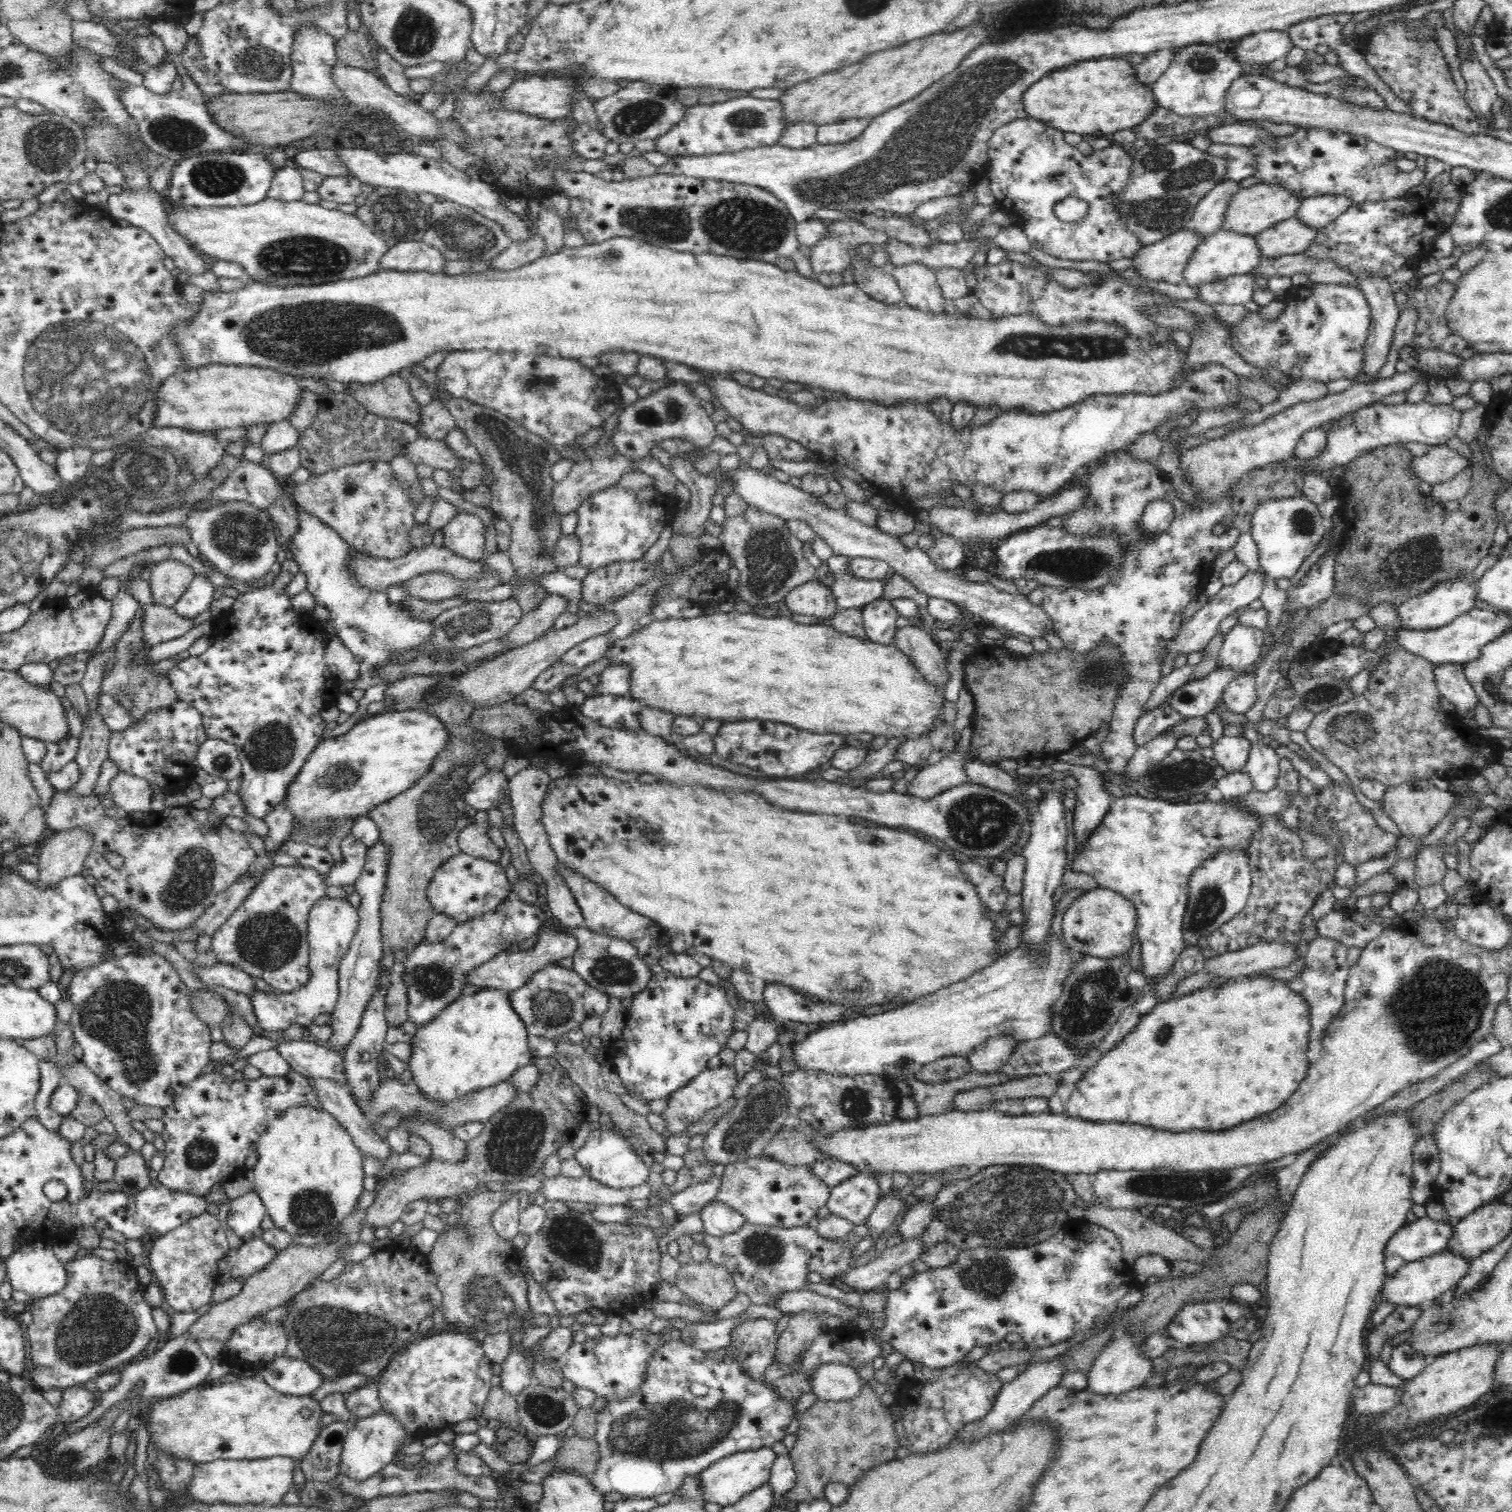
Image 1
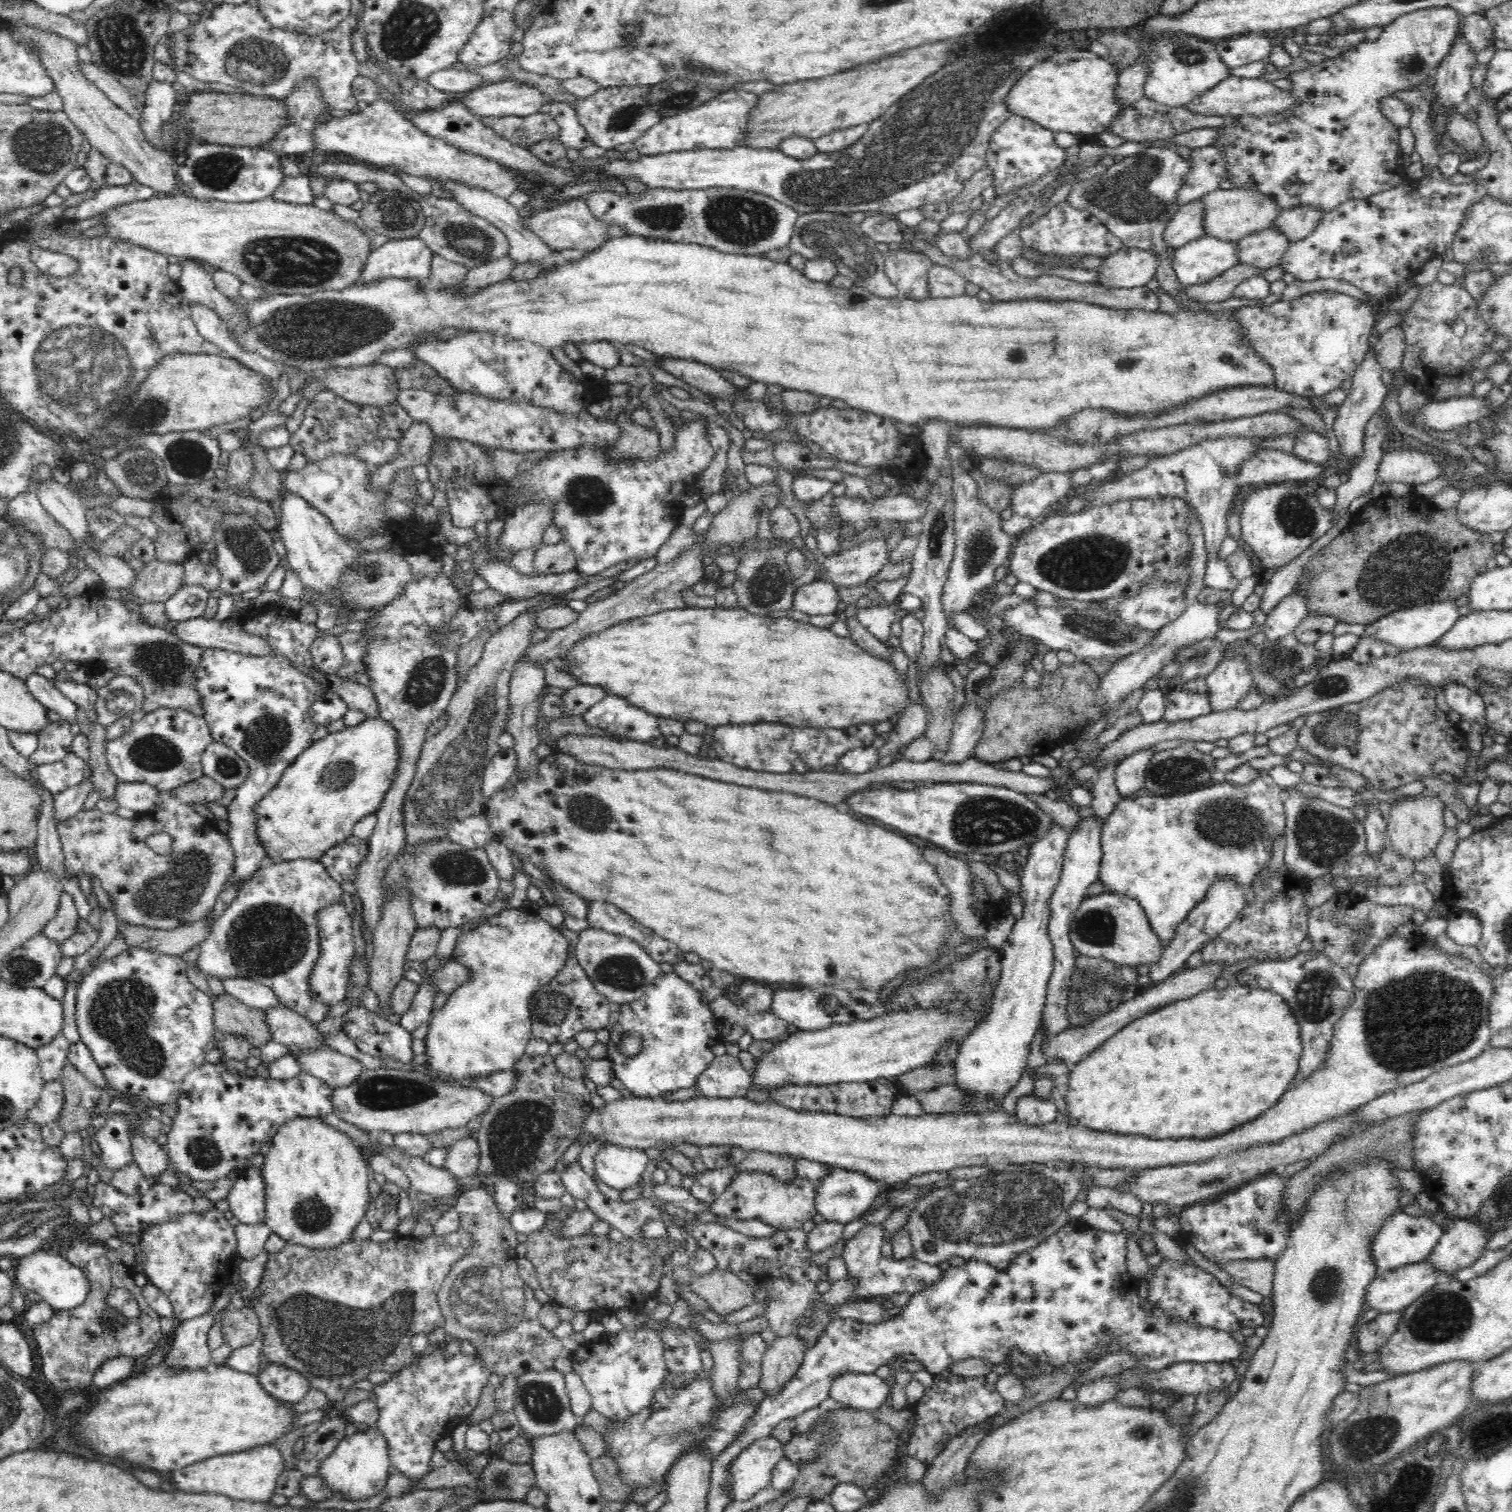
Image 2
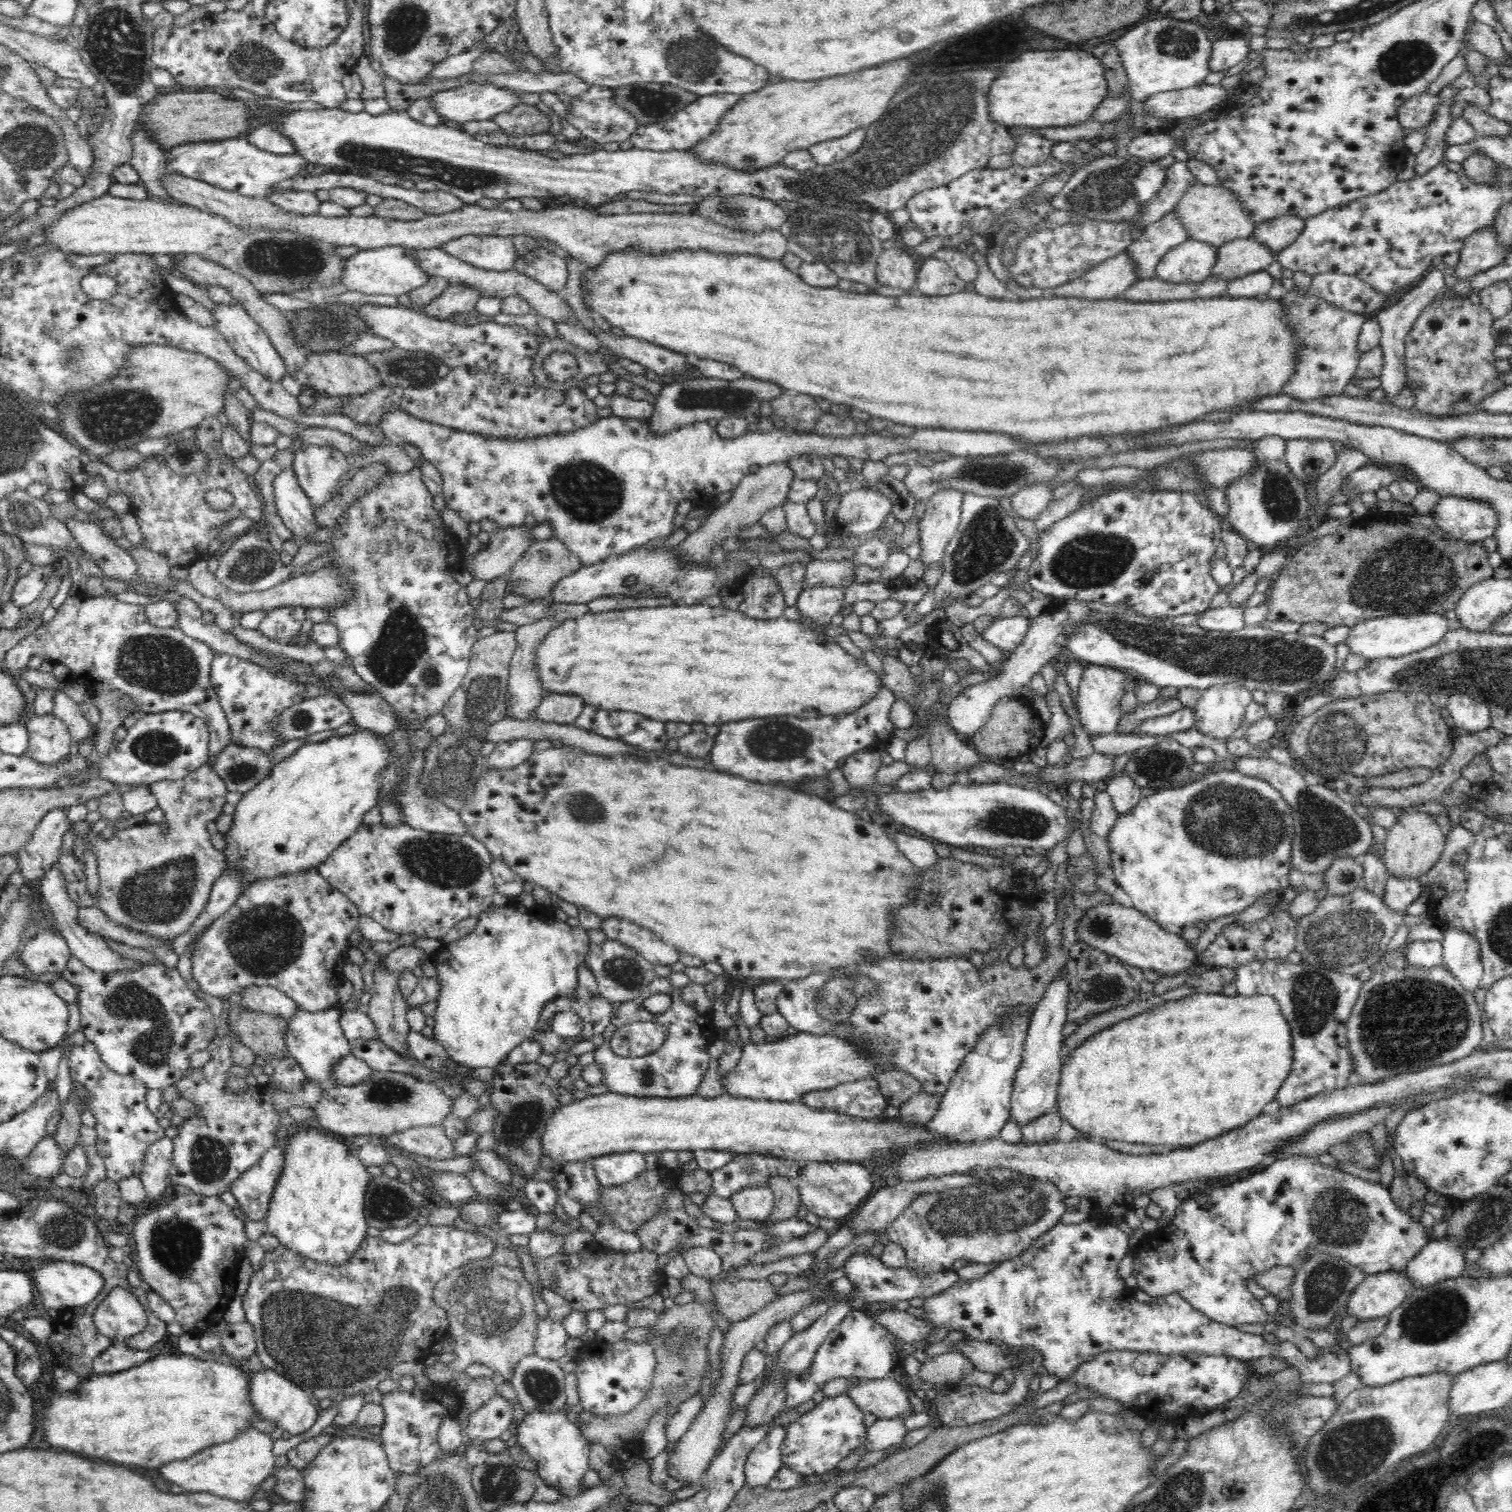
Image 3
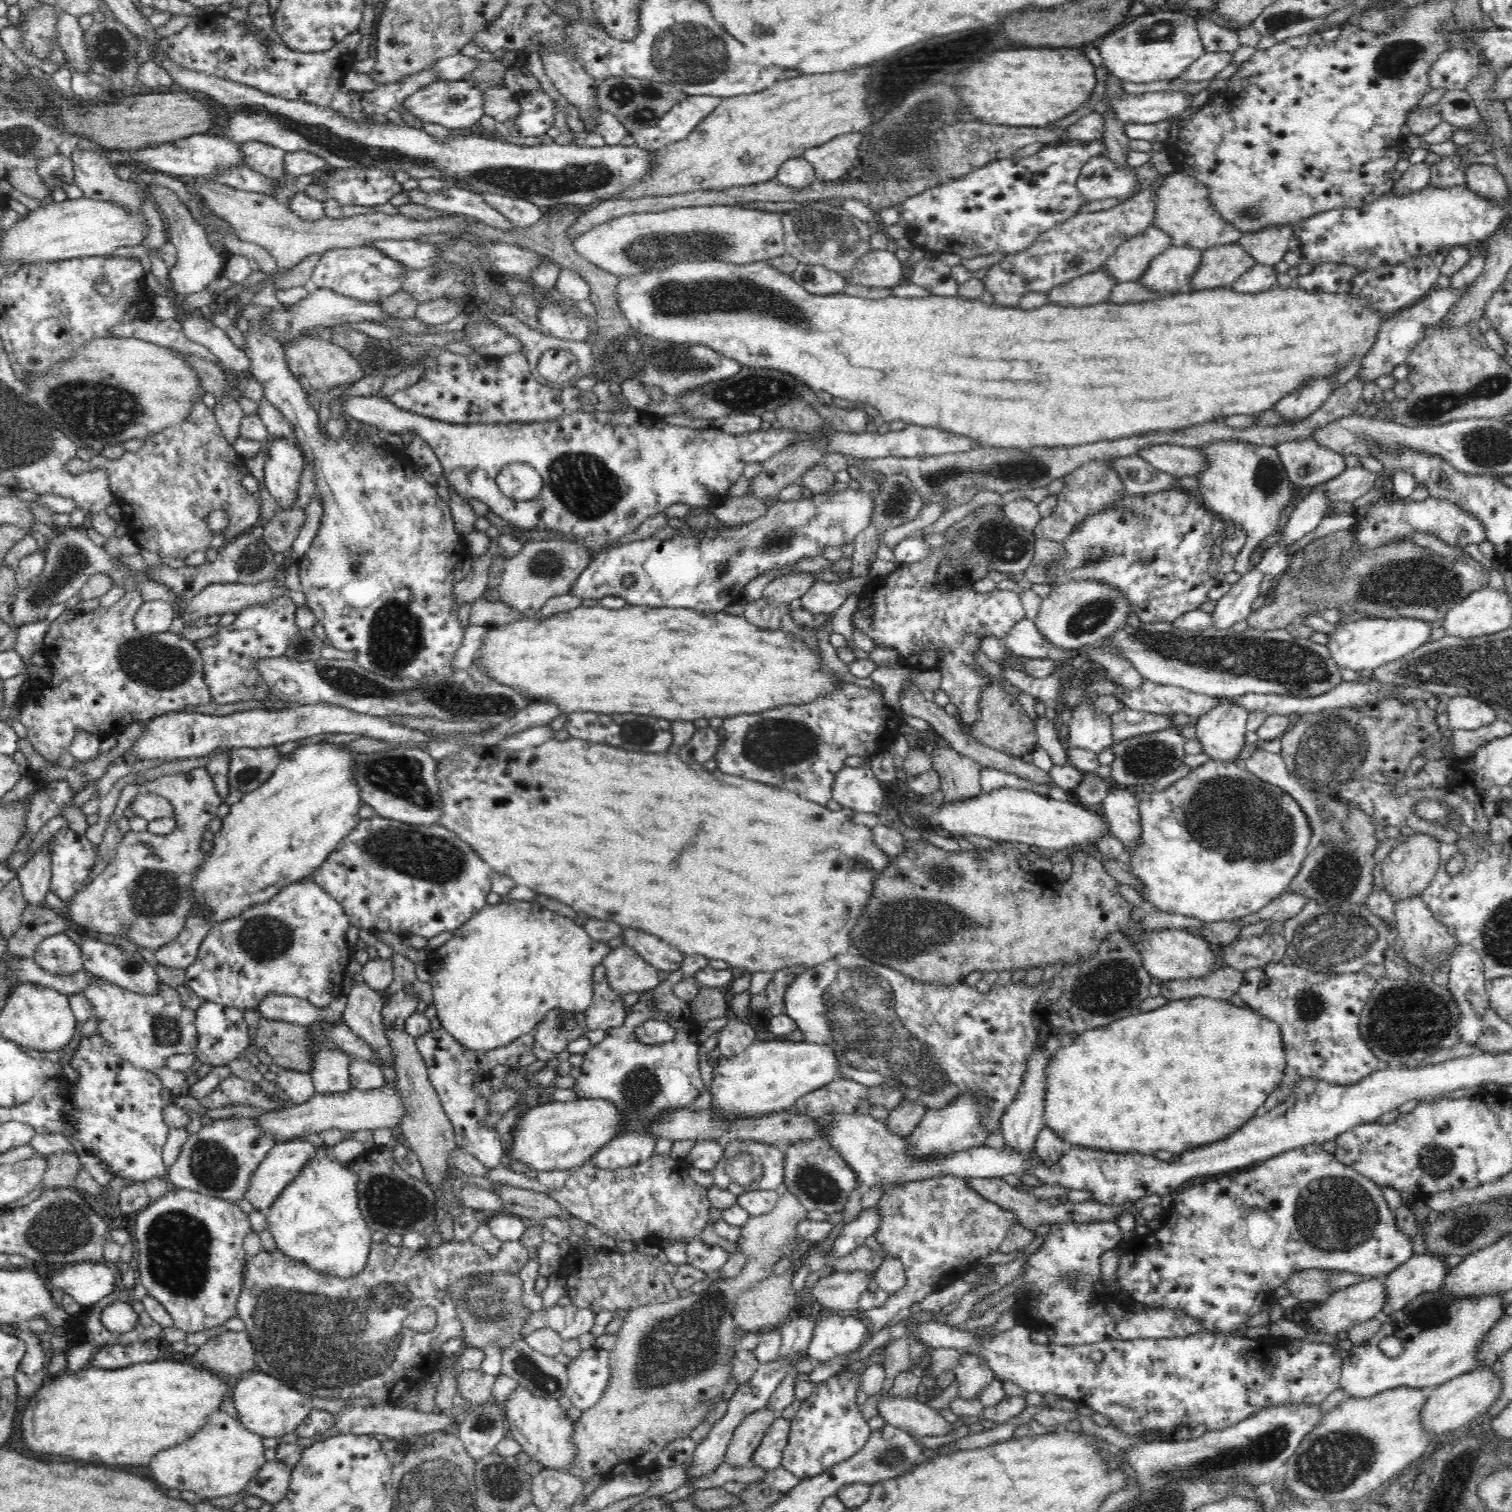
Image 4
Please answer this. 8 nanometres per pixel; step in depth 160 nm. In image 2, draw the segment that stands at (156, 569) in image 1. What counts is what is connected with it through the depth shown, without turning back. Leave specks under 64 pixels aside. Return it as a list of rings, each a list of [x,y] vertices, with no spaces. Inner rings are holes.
[[[153,559],[138,574],[134,596],[148,602],[166,602],[184,586],[186,572],[183,563]]]

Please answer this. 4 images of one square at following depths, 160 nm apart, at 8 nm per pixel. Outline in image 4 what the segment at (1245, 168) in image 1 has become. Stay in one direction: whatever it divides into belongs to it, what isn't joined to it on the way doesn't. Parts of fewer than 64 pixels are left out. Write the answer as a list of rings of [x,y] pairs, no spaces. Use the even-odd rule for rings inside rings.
[[[1158,174],[1147,189],[1142,189],[1138,194],[1117,204],[1115,207],[1096,212],[1078,213],[1062,222],[1062,224],[1055,224],[1054,227],[1046,230],[1046,233],[1042,232],[1028,248],[1014,252],[1014,254],[1008,254],[999,263],[989,267],[985,279],[982,281],[995,296],[995,302],[1002,306],[1016,307],[1020,302],[1020,297],[1024,296],[1026,292],[1048,293],[1056,285],[1070,282],[1073,278],[1103,267],[1107,258],[1113,255],[1121,244],[1141,234],[1153,224],[1157,205],[1157,190],[1161,184],[1164,184],[1167,176],[1168,174]]]

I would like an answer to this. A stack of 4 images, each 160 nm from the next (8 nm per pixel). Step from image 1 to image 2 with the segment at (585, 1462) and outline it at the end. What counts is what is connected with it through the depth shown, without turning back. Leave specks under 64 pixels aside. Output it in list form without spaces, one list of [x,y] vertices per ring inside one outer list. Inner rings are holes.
[[[603,1455],[594,1460],[592,1459],[591,1468],[606,1501],[618,1500],[625,1503],[626,1496],[635,1491],[632,1487],[620,1481],[618,1466],[609,1456]],[[500,1459],[488,1464],[479,1480],[483,1500],[524,1500],[529,1489],[537,1486],[531,1464],[516,1465]]]

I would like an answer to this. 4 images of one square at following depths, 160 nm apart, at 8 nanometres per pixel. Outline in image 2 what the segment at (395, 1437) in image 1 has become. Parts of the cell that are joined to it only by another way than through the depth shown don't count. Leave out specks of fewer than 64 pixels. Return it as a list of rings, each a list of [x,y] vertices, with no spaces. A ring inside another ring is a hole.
[[[370,1426],[363,1432],[346,1436],[345,1440],[334,1449],[332,1456],[322,1462],[319,1476],[334,1492],[339,1490],[349,1495],[347,1500],[362,1500],[377,1494],[388,1481],[391,1470],[388,1441],[376,1426]]]

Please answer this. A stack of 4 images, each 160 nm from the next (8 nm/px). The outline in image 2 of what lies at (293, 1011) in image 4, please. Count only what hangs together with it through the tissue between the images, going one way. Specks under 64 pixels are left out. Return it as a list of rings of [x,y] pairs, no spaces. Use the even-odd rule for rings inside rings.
[[[229,977],[222,979],[221,982],[224,985],[226,994],[253,1009],[265,1011],[267,1008],[280,1005],[279,999],[272,991],[272,988],[262,985],[256,980]]]

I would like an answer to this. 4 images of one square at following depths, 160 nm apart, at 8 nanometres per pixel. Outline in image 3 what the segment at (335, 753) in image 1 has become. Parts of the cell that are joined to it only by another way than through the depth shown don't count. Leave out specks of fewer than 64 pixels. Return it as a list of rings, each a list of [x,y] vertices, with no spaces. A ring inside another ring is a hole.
[[[360,728],[348,735],[334,735],[316,743],[306,743],[282,762],[252,790],[243,793],[235,806],[233,825],[227,832],[227,864],[243,872],[245,882],[266,876],[283,876],[315,868],[358,830],[363,816],[379,802],[381,776],[389,765],[390,743],[373,730]]]

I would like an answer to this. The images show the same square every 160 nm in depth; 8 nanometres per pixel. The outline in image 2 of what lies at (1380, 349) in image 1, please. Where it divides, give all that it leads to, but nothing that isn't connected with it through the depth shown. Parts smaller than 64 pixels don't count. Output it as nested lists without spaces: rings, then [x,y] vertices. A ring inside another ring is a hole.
[[[1374,326],[1368,340],[1368,350],[1364,356],[1364,360],[1355,368],[1355,372],[1351,375],[1351,387],[1347,390],[1346,398],[1339,407],[1339,413],[1333,425],[1334,432],[1340,448],[1342,450],[1341,457],[1343,460],[1356,460],[1360,458],[1363,452],[1365,428],[1371,421],[1371,418],[1381,410],[1382,402],[1386,398],[1387,387],[1382,381],[1383,366],[1378,362],[1376,345],[1382,334],[1377,333],[1377,328]]]

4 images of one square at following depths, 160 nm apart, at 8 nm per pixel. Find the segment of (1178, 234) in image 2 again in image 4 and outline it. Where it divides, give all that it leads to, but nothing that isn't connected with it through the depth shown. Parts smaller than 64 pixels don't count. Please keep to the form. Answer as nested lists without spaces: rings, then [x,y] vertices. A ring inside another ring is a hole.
[[[1153,224],[1150,225],[1141,234],[1134,236],[1128,242],[1124,242],[1118,247],[1118,250],[1113,255],[1107,258],[1106,264],[1103,266],[1118,283],[1138,280],[1144,276],[1146,269],[1150,266],[1155,256],[1162,254],[1164,250],[1172,246],[1172,237],[1166,232],[1162,231],[1162,228],[1158,228]]]

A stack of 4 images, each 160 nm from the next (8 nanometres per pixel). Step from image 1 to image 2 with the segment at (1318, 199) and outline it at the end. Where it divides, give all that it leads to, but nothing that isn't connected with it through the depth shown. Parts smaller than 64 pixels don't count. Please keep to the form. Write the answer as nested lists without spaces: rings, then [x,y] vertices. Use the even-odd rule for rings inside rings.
[[[1298,204],[1281,210],[1273,226],[1279,228],[1292,243],[1310,236],[1321,223],[1326,210],[1315,204]]]

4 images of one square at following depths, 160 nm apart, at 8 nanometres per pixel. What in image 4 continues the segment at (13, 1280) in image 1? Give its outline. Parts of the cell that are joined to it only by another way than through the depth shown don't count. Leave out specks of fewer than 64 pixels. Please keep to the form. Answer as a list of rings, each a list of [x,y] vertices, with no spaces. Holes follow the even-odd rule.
[[[82,1261],[66,1265],[49,1281],[51,1289],[69,1294],[82,1308],[89,1308],[108,1296],[118,1280],[110,1267]]]

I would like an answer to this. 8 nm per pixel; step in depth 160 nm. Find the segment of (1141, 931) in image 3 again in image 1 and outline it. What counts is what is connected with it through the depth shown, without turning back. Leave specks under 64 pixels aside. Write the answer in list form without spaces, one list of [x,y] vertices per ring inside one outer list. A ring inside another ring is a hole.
[[[1099,887],[1082,892],[1064,912],[1062,935],[1066,944],[1082,953],[1104,959],[1127,954],[1136,936],[1136,907],[1114,890]]]

